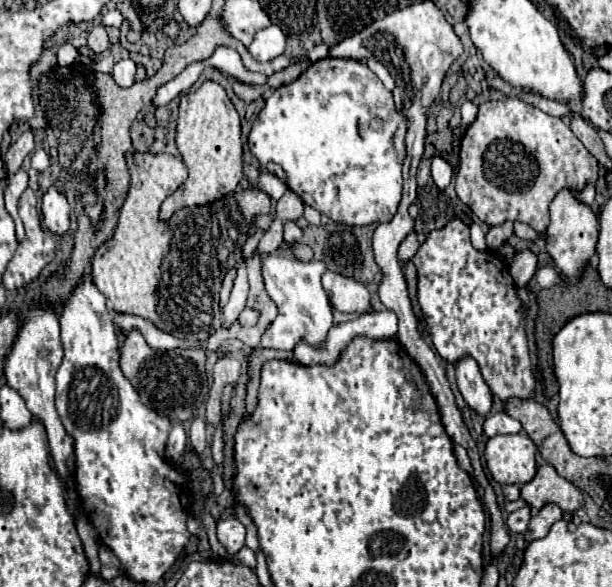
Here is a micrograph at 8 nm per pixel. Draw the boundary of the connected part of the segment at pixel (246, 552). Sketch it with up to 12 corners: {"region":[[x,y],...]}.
{"region":[[243,547],[235,561],[255,571],[255,553]]}

